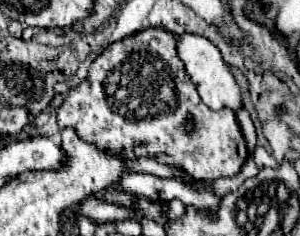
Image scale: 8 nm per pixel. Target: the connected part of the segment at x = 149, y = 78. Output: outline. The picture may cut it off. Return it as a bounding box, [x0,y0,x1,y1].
[58,29,248,181]

